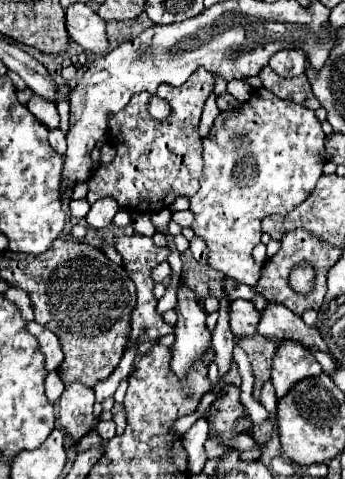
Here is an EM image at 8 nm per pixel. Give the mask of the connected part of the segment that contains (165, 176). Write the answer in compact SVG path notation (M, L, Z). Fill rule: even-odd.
M202 68L196 70L188 82L178 88L160 84L156 96L170 104L170 116L162 122L148 114L148 102L152 94L134 94L128 106L110 118L108 142L114 144L118 154L112 164L102 164L98 170L94 170L88 182L86 200L94 204L98 198L110 196L120 204L120 208L150 214L168 208L178 196L194 196L200 188L202 174L202 140L198 136L198 122L212 88L214 76Z

